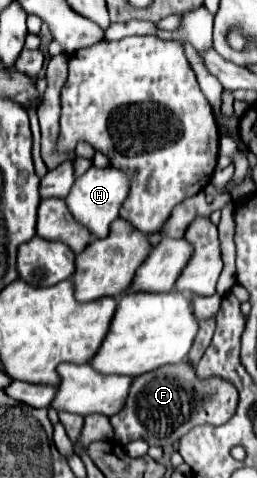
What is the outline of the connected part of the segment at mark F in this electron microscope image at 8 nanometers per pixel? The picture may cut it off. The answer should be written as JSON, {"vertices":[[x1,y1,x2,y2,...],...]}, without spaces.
{"vertices":[[188,359,168,367,158,367,158,371,148,371,132,379,126,405,120,413,110,417,114,427,114,439,122,445,144,439,148,445,168,447,178,443,192,427,198,425,222,425,226,423,238,405,238,391,226,379,198,379,194,367]]}

